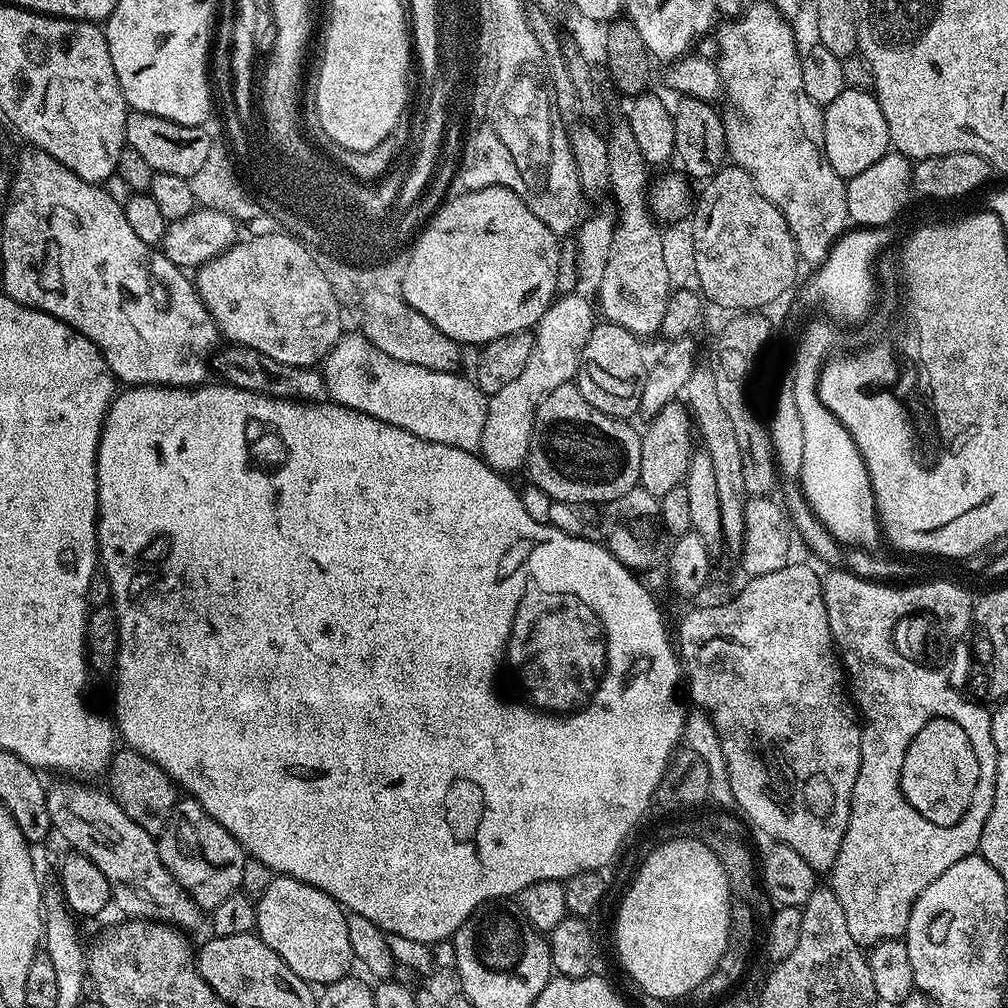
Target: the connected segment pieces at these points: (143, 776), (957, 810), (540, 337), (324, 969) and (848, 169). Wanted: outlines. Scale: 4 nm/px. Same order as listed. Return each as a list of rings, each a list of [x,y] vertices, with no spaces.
[[[127,746],[121,749],[121,752],[119,749],[113,755],[106,770],[110,794],[116,799],[118,806],[122,806],[122,810],[126,810],[126,814],[130,814],[130,818],[134,818],[138,826],[142,826],[142,830],[146,830],[151,836],[159,837],[176,812],[178,786],[168,777],[166,770],[150,762],[150,758]]]
[[[932,719],[922,726],[918,734],[911,740],[906,757],[902,762],[902,778],[900,789],[903,796],[910,802],[920,816],[929,819],[936,826],[956,825],[969,809],[978,782],[979,753],[973,748],[972,739],[968,732],[962,730],[952,719]]]
[[[577,293],[561,295],[553,301],[535,329],[535,348],[530,354],[526,370],[514,378],[514,382],[502,386],[502,390],[487,397],[488,413],[482,432],[479,453],[495,472],[509,474],[525,467],[532,427],[538,406],[558,386],[577,379],[582,350],[589,341],[596,325],[595,307]]]
[[[273,875],[272,881],[255,901],[256,926],[255,931],[260,939],[298,974],[298,978],[308,981],[313,986],[333,984],[349,975],[354,968],[354,957],[350,950],[350,934],[346,934],[346,922],[348,921],[345,909],[330,894],[302,882],[298,878]]]
[[[845,87],[834,102],[823,109],[824,113],[824,153],[839,176],[851,178],[862,174],[869,166],[874,166],[878,158],[890,151],[886,118],[882,118],[882,106],[871,91]]]

